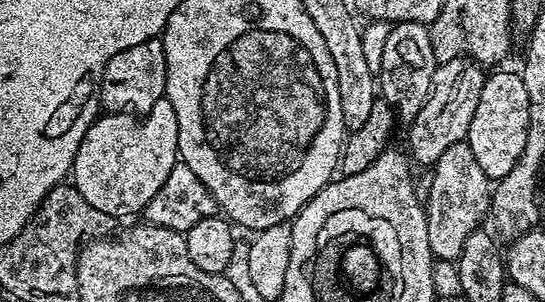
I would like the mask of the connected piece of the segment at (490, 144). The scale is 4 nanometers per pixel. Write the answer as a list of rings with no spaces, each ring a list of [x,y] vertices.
[[[517,71],[490,72],[483,83],[483,92],[479,94],[479,107],[475,107],[467,138],[483,175],[498,179],[515,167],[526,146],[527,127],[528,97],[522,74]]]

